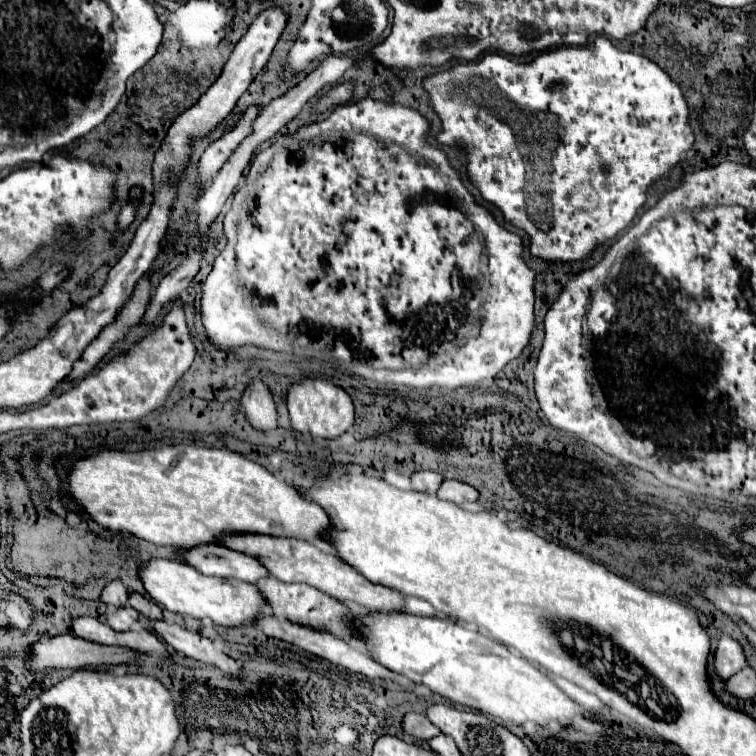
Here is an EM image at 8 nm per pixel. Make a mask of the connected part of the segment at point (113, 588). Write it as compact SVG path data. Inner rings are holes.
M114 580L110 582L104 592L102 592L102 602L108 604L108 606L116 606L116 608L122 608L126 606L128 602L128 590L124 588L124 584L120 580Z

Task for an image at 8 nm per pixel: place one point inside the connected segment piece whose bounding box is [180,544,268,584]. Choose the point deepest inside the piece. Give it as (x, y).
(217, 560)

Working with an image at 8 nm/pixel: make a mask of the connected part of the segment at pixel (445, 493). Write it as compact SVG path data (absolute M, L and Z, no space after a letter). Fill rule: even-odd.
M444 480L444 484L436 492L436 496L442 500L448 500L448 502L454 502L454 504L466 504L466 502L476 502L480 494L470 484L464 484L458 480Z

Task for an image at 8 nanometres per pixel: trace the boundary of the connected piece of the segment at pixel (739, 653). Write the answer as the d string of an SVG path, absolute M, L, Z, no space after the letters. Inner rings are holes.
M722 636L718 646L716 646L716 652L714 652L714 670L716 674L726 680L730 676L734 676L738 670L742 670L746 666L746 658L744 658L744 650L742 646L732 640L730 636Z

